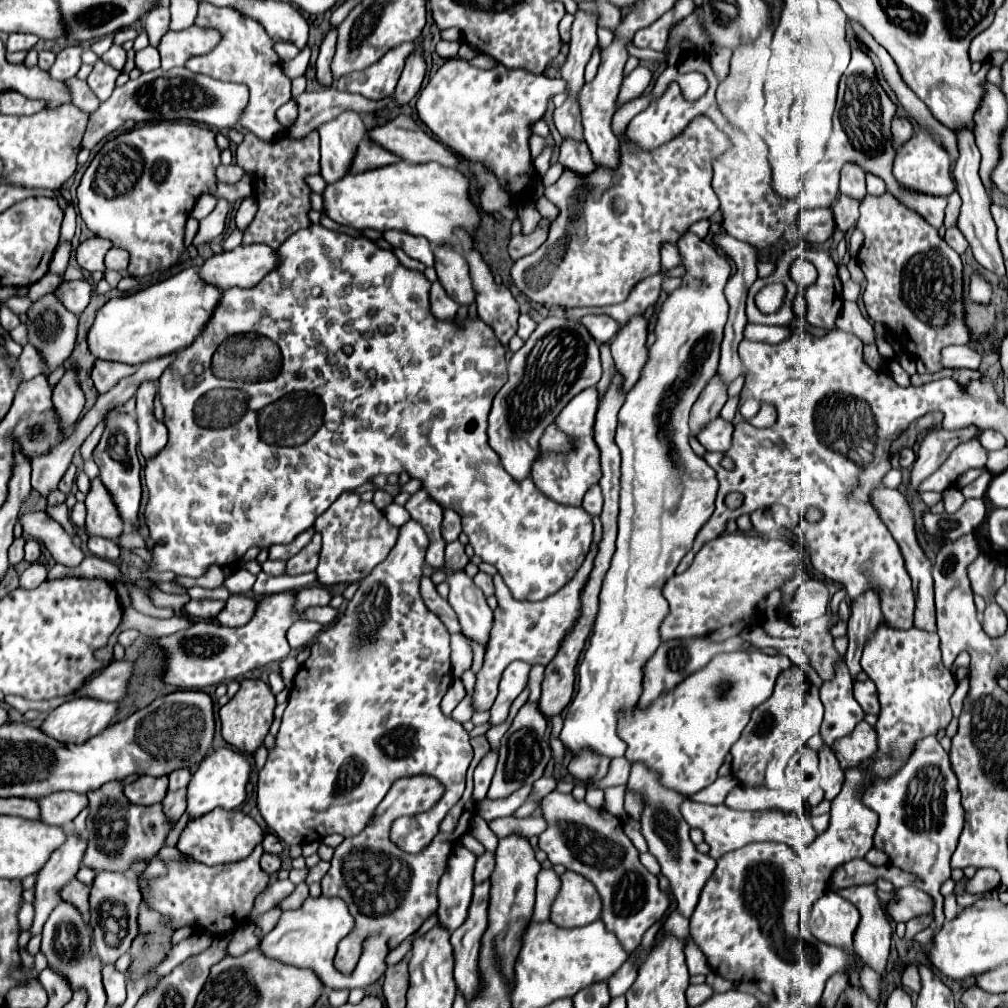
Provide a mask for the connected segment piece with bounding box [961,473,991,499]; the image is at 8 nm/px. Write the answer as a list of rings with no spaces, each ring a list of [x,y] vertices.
[[[985,473],[985,475],[981,475],[979,479],[975,479],[973,483],[965,485],[965,487],[961,489],[961,493],[963,493],[967,499],[969,499],[969,497],[985,497],[987,487],[989,487],[989,481],[991,481],[991,473]]]

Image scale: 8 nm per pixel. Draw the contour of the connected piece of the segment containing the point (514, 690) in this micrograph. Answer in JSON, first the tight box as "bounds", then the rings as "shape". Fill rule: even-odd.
{"bounds":[491,661,531,725],"shape":[[[513,661],[505,671],[503,671],[503,679],[499,685],[499,695],[491,707],[491,725],[497,725],[501,721],[505,721],[509,705],[513,703],[513,699],[523,691],[525,683],[527,683],[527,675],[529,675],[531,665],[525,661]]]}

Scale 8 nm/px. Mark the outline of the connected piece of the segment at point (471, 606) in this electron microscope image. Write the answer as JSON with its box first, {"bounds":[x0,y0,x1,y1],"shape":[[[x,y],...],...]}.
{"bounds":[449,573,493,649],"shape":[[[451,573],[449,583],[449,605],[455,609],[463,635],[485,649],[489,641],[489,629],[493,627],[493,611],[489,609],[485,595],[467,573]]]}

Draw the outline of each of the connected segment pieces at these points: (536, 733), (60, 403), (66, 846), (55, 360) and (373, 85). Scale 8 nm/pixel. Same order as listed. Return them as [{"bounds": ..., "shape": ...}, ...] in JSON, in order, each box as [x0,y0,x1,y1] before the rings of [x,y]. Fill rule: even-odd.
[{"bounds":[487,703,553,799],"shape":[[[525,703],[519,713],[515,715],[509,731],[503,735],[501,739],[501,749],[499,749],[499,763],[497,763],[497,771],[495,777],[491,781],[487,799],[505,799],[511,793],[515,793],[517,789],[521,789],[521,785],[533,785],[537,779],[543,777],[545,767],[549,765],[549,761],[553,759],[551,747],[545,741],[545,729],[547,729],[547,719],[541,713],[537,703]]]},{"bounds":[53,365,85,437],"shape":[[[77,365],[67,369],[59,383],[53,387],[53,405],[61,419],[61,433],[67,437],[85,407],[85,393],[77,379]]]},{"bounds":[29,833,87,937],"shape":[[[69,833],[61,849],[57,849],[51,855],[51,859],[45,863],[45,867],[37,873],[37,881],[33,887],[35,889],[35,899],[33,899],[35,917],[29,929],[31,937],[41,933],[49,913],[61,901],[59,891],[75,877],[77,869],[81,867],[85,847],[87,847],[85,839],[77,839],[73,833]]]},{"bounds":[29,293,77,369],"shape":[[[53,293],[33,303],[29,317],[29,343],[35,345],[51,369],[61,365],[71,353],[77,337],[77,315],[69,313]]]},{"bounds":[337,41,415,101],"shape":[[[415,41],[403,43],[397,49],[391,49],[389,53],[385,53],[385,57],[381,57],[369,69],[355,71],[355,73],[341,77],[337,83],[337,89],[347,91],[347,93],[359,93],[359,95],[363,95],[367,99],[375,99],[375,101],[389,97],[397,87],[397,81],[403,71],[407,55],[413,49],[415,49]]]}]

